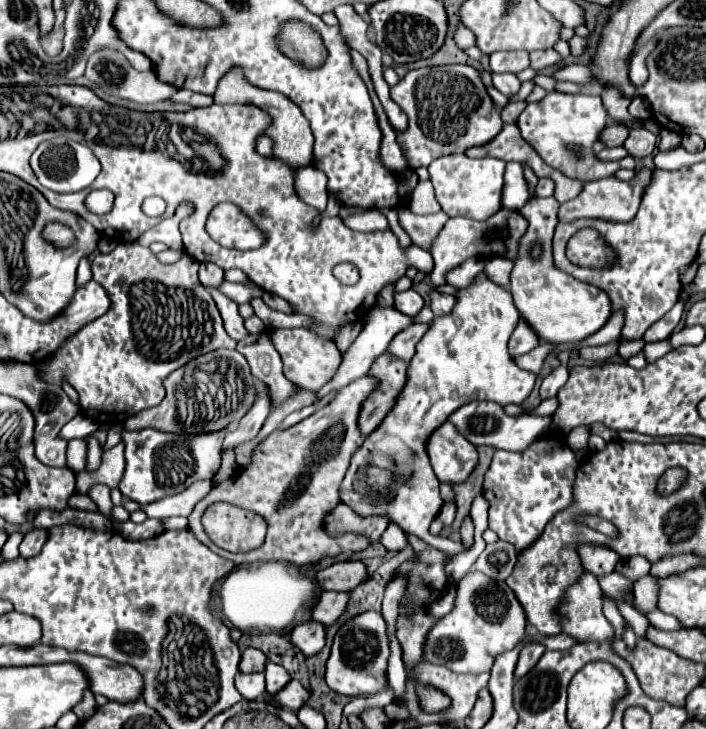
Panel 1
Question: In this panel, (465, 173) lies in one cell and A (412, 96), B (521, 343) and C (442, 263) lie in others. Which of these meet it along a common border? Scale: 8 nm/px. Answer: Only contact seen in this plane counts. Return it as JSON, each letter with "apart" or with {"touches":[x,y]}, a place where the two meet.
{"A":{"touches":[445,154]},"B":"apart","C":{"touches":[474,219]}}

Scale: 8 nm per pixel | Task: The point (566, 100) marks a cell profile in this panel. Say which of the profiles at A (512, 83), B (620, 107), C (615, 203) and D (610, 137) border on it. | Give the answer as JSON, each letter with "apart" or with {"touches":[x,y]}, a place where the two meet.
{"A":"apart","B":{"touches":[604,108]},"C":{"touches":[599,178]},"D":{"touches":[601,131]}}

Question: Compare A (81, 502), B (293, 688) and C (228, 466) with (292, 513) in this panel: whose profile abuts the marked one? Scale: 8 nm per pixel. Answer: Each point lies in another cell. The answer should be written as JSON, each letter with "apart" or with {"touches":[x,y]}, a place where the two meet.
{"A":"apart","B":"apart","C":{"touches":[227,478]}}

